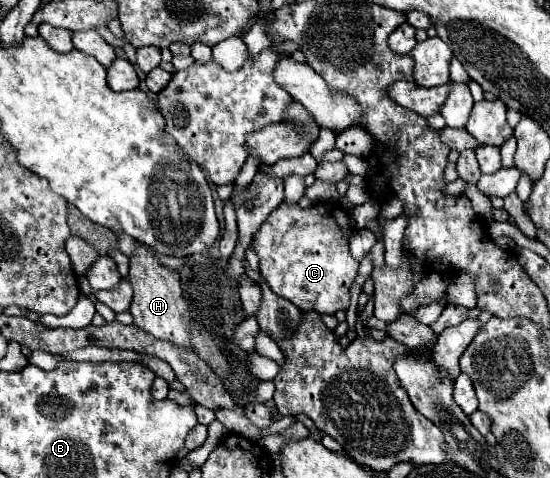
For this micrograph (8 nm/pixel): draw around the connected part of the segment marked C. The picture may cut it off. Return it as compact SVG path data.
M281 202L253 236L253 248L261 262L261 276L275 294L287 298L303 312L315 310L319 314L335 314L337 310L349 308L351 286L357 280L359 262L349 252L349 230L343 230L339 224L353 228L349 214L339 206L313 204L311 208L301 208L299 204Z

